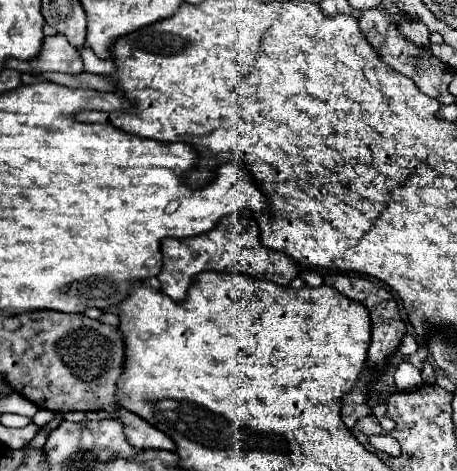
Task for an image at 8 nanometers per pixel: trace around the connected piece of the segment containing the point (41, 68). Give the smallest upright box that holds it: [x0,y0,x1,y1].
[28,35,82,73]

